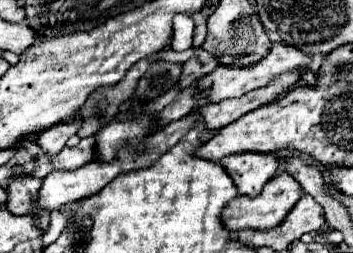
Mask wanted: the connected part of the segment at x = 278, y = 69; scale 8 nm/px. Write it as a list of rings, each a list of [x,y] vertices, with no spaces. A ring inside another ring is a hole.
[[[275,43],[273,49],[269,51],[269,55],[263,57],[259,63],[255,63],[255,67],[225,67],[223,65],[223,67],[217,67],[215,71],[211,71],[209,75],[205,75],[197,85],[199,85],[199,91],[209,89],[207,99],[211,103],[219,103],[219,101],[225,101],[225,99],[243,97],[245,93],[267,85],[273,77],[277,77],[285,71],[293,71],[297,67],[305,67],[309,63],[311,63],[311,57],[305,55],[303,51],[297,51],[295,47],[289,47],[289,45],[283,45],[283,43]]]

